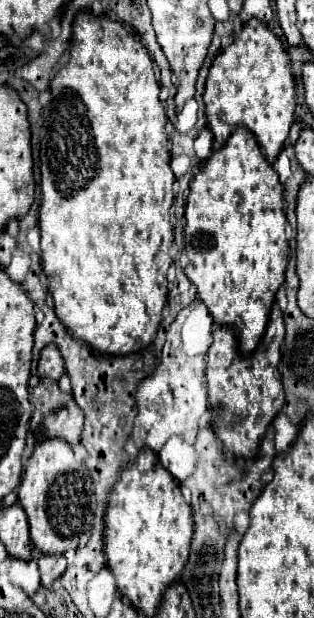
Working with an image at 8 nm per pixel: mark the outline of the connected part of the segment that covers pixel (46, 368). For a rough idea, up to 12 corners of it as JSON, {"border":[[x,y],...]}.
{"border":[[54,343],[40,353],[38,375],[60,379],[64,359]]}

